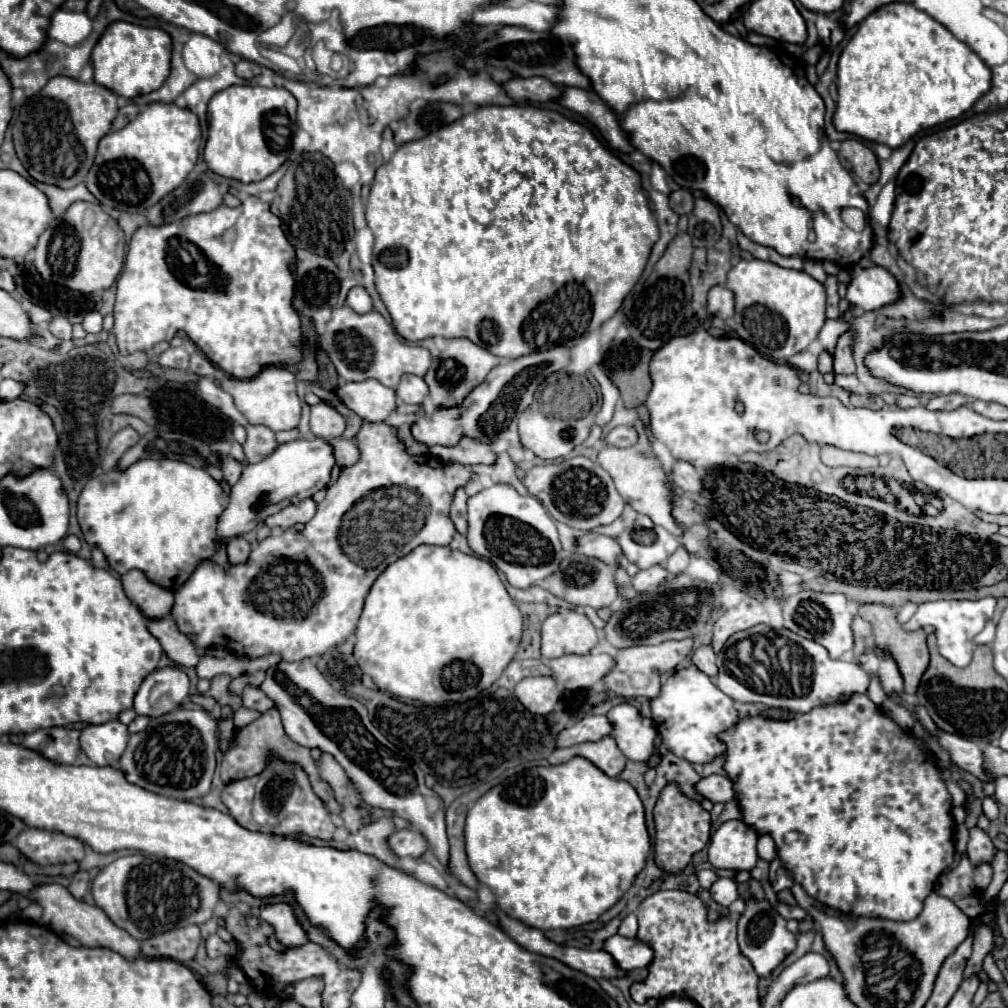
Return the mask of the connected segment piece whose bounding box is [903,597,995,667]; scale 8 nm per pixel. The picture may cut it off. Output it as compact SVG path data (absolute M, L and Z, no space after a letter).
M985 597L985 599L977 599L977 601L929 601L929 603L921 603L917 607L915 615L903 627L907 631L915 631L917 627L933 625L937 643L939 643L939 653L945 659L949 659L953 665L967 667L971 663L973 649L975 649L973 639L977 633L983 631L985 623L993 617L993 611L995 611L993 597Z

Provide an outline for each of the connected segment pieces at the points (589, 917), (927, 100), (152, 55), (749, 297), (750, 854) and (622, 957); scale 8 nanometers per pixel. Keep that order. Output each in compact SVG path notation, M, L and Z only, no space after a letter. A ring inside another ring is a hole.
M573 757L561 765L531 767L531 769L525 769L523 773L519 773L517 777L513 777L513 783L491 787L469 809L467 825L465 825L465 851L469 857L469 867L475 873L475 877L479 879L479 883L483 883L491 889L491 893L495 895L497 907L501 911L505 911L509 917L525 923L527 927L535 927L541 931L579 927L579 925L599 919L599 915L603 915L609 907L613 907L623 897L623 893L633 885L637 873L645 867L649 847L651 847L651 843L649 843L649 833L645 827L645 811L643 811L643 803L641 803L637 791L623 779L607 777L601 769L597 769L585 757Z
M889 3L859 23L837 65L837 111L833 123L837 131L857 135L867 141L885 143L895 149L905 145L921 129L957 119L991 87L991 69L951 31L931 15L911 3Z
M127 21L111 23L91 55L95 69L95 83L113 91L115 95L133 99L143 93L159 89L167 75L171 63L171 37L159 27L141 27Z
M741 259L727 273L725 287L731 289L735 295L735 315L733 315L731 323L733 323L737 337L743 339L745 343L749 343L751 347L755 347L763 357L769 357L775 361L785 361L791 355L807 349L809 343L813 343L817 339L817 335L827 319L825 317L825 287L817 279L807 275L805 271L779 267L771 261L761 261L761 259L751 259L751 261Z
M743 819L725 821L709 843L709 863L715 869L753 869L757 863L757 831Z
M613 935L605 941L605 951L609 951L625 971L643 969L653 961L653 947L637 937L629 939L623 935Z

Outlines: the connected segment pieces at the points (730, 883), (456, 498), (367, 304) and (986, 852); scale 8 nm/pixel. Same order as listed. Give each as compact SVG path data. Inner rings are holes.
M719 877L713 883L713 887L709 889L709 893L711 893L713 901L719 903L719 905L723 905L723 907L729 907L739 897L737 883L733 879L725 879L725 877Z
M459 487L455 491L455 495L453 495L453 503L451 503L451 511L449 511L449 517L451 517L453 525L455 525L455 529L459 533L463 533L463 535L467 531L467 523L465 523L465 499L467 499L467 493Z
M353 287L347 295L347 301L345 301L355 313L363 315L363 313L369 313L373 309L373 303L371 303L371 297L369 293L363 289L363 287Z
M971 827L969 829L969 843L967 843L967 855L971 859L973 865L979 863L989 863L995 855L995 845L989 839L989 835L979 829L979 827Z

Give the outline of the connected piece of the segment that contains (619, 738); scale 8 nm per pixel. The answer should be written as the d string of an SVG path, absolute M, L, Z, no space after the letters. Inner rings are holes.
M619 703L609 709L607 719L611 723L611 737L617 741L619 749L631 761L647 761L654 753L657 729L653 719L641 715L641 711L631 703Z

